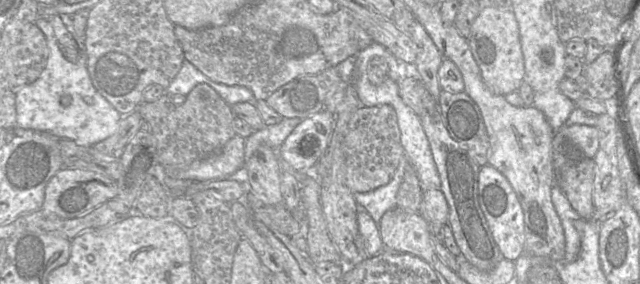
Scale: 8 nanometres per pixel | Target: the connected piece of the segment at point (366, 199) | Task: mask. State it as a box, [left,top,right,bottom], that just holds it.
[354,153,408,224]

